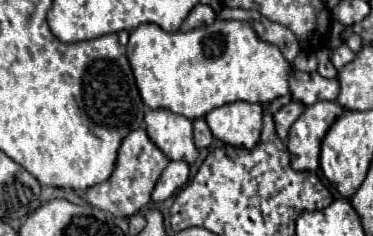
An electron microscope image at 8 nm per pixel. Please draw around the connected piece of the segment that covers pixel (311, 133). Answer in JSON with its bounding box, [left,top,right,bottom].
[288,101,342,171]

